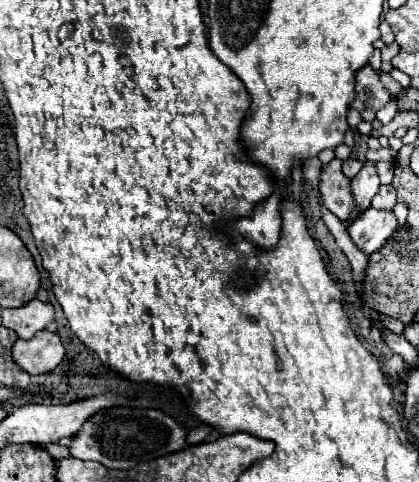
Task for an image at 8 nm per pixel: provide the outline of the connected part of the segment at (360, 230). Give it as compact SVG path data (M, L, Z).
M366 209L362 215L358 215L350 225L348 233L354 241L354 245L364 253L372 255L374 251L380 251L386 241L396 231L396 217L392 211L378 211L378 209Z

